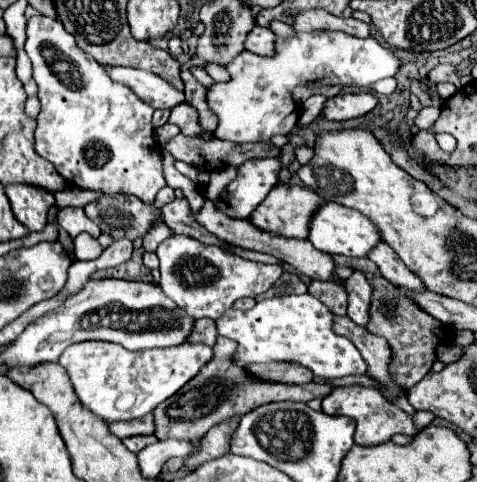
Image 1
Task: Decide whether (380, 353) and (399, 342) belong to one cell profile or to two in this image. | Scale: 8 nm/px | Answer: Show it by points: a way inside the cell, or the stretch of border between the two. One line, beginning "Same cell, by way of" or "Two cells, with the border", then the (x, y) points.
Two cells, with the border (366, 330), (369, 330), (373, 335), (385, 338), (386, 342), (390, 345), (392, 357), (389, 361), (389, 375), (392, 379)

